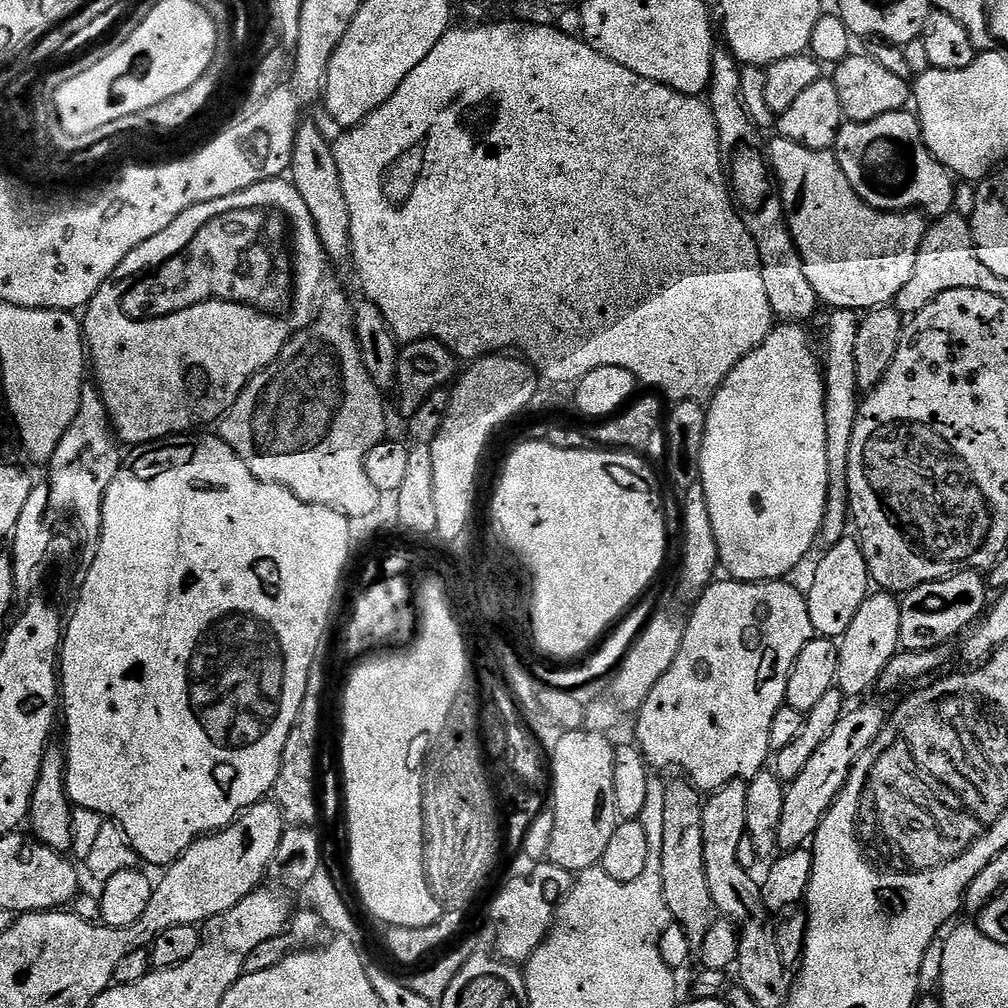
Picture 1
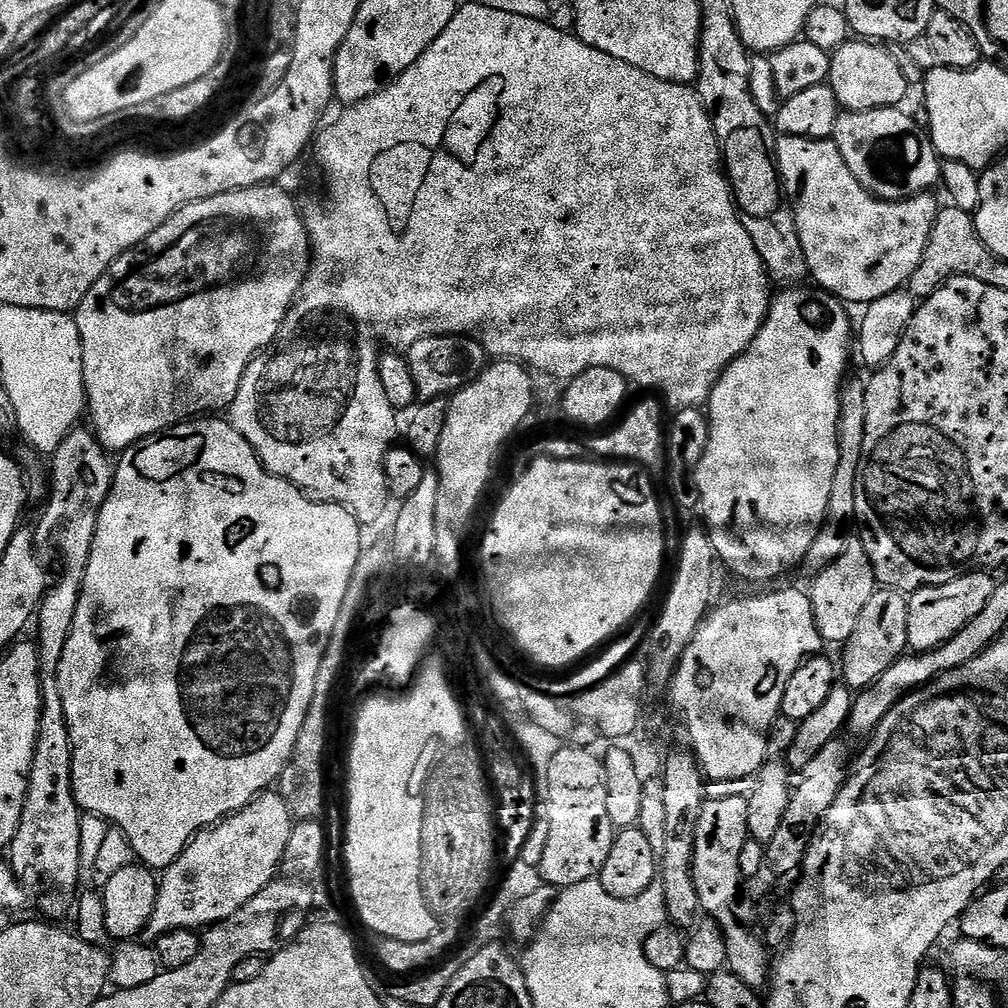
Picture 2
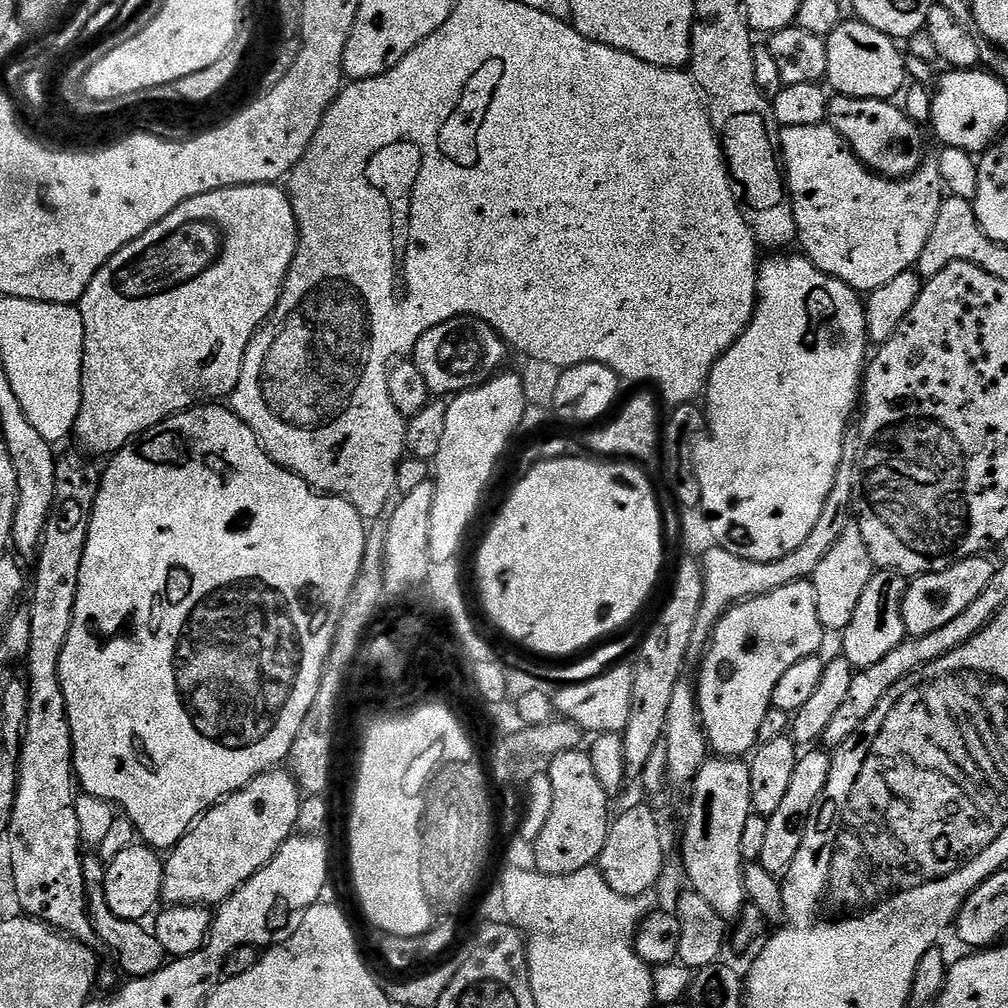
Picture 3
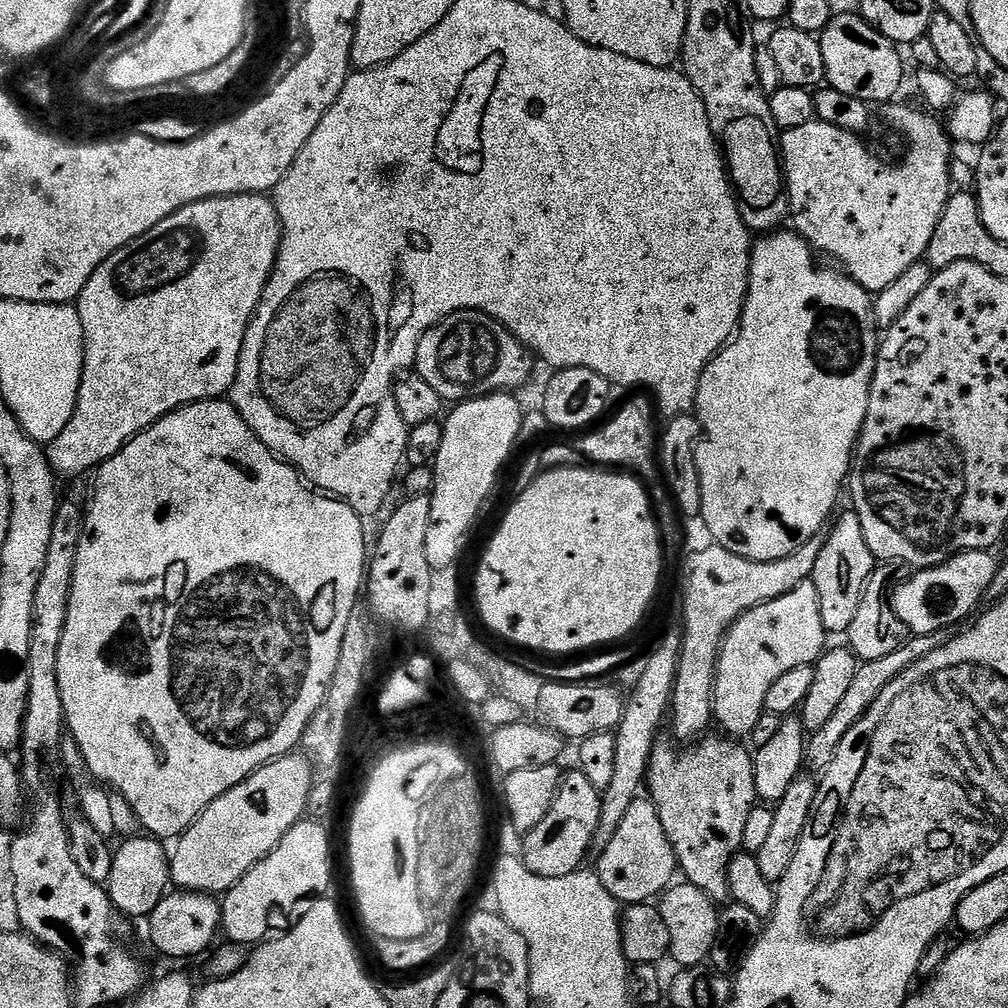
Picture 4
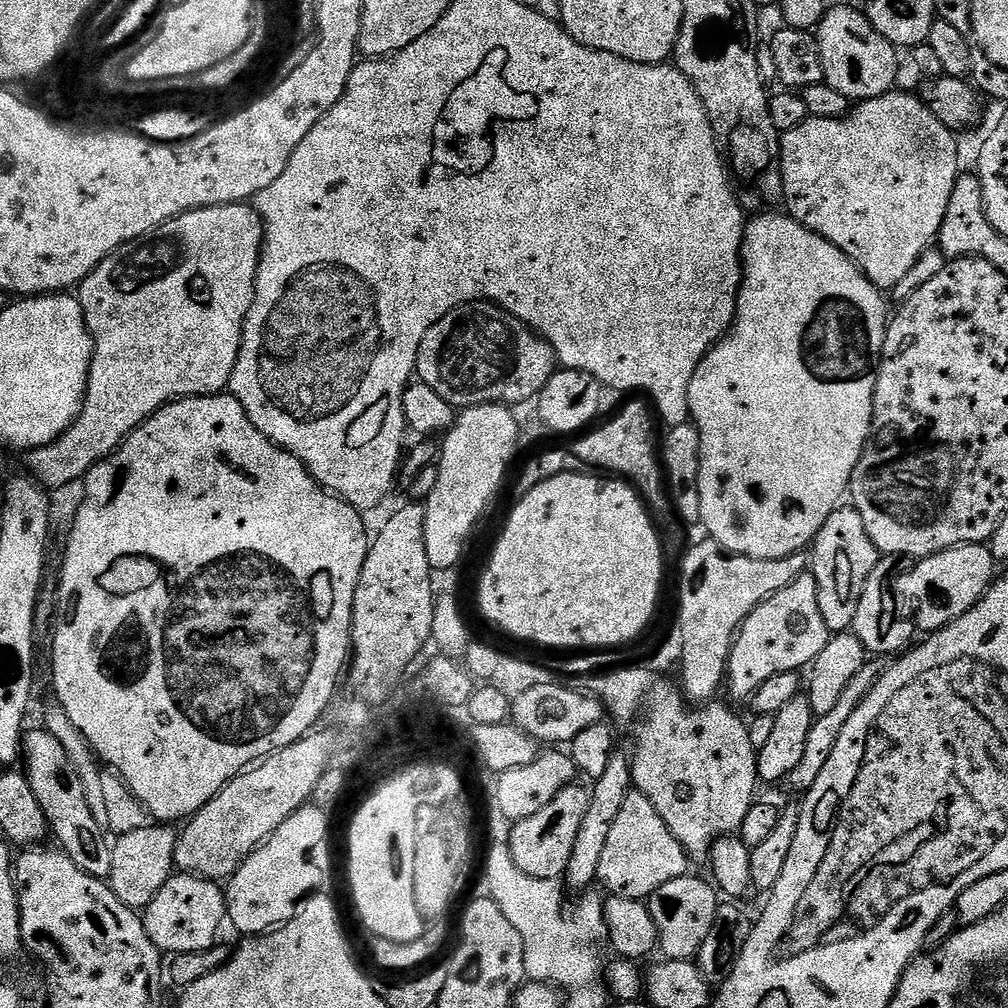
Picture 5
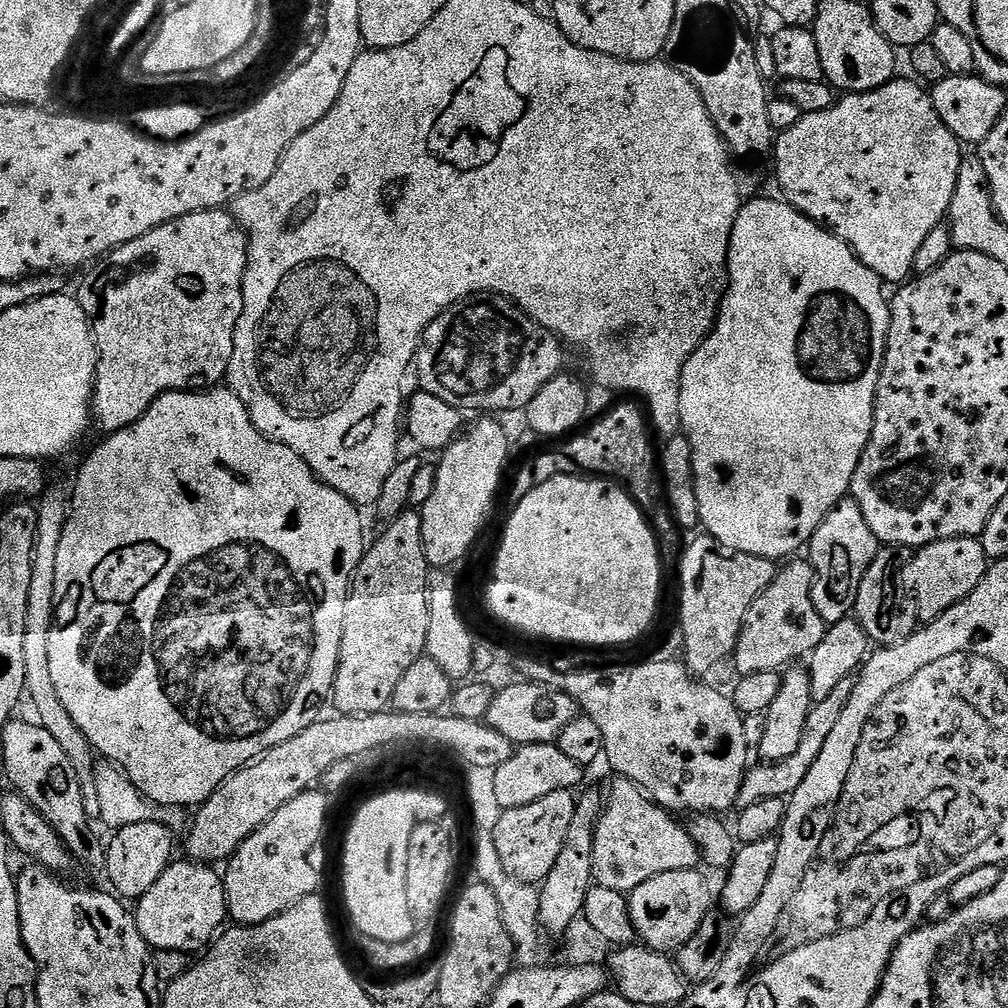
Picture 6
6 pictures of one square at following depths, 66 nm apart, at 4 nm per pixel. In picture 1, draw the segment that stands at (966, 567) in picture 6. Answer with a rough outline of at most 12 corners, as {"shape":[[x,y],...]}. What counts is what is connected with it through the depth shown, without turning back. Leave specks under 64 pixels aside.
{"shape":[[958,572],[903,593],[901,649],[955,641],[981,619],[985,577]]}

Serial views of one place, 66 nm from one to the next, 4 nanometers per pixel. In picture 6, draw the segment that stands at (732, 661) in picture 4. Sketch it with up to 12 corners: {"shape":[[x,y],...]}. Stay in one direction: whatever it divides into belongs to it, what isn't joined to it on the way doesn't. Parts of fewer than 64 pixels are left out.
{"shape":[[785,563],[750,606],[736,643],[740,676],[775,672],[824,637],[816,572]]}

